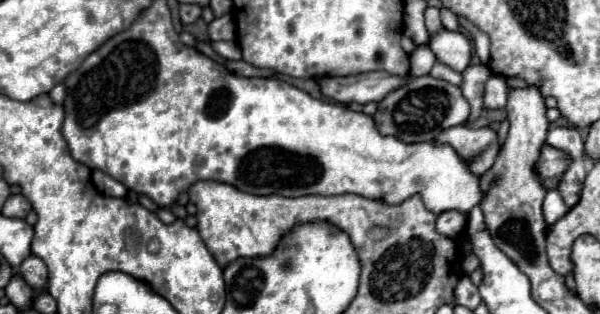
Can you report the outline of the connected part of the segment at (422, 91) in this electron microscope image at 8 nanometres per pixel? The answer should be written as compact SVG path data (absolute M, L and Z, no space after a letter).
M421 76L389 92L377 104L373 118L381 134L391 134L403 142L427 142L435 140L447 128L465 124L469 118L469 102L459 86L433 76Z

